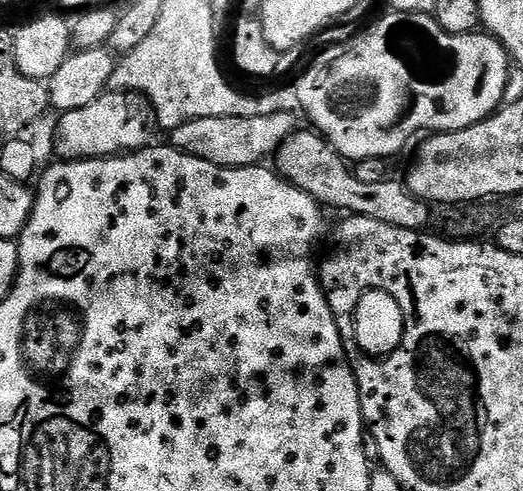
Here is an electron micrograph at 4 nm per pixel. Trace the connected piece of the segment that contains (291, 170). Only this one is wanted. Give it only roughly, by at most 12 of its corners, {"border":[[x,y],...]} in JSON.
{"border":[[312,129],[275,170],[322,208],[425,231],[434,208],[402,182],[362,182]]}

